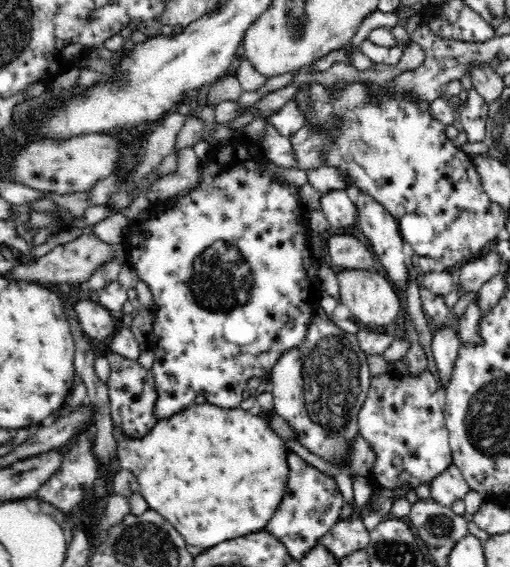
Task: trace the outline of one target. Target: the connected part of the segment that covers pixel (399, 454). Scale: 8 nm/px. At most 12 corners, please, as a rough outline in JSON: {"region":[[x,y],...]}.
{"region":[[429,371],[372,376],[358,413],[375,477],[431,484],[453,464]]}

